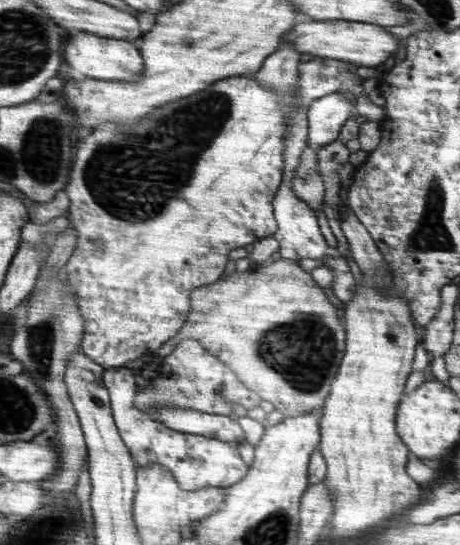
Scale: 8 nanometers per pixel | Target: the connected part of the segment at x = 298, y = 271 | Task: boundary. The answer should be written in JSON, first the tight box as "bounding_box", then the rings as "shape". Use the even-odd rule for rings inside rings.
{"bounding_box":[154,259,348,417],"shape":[[[280,259],[248,271],[236,271],[227,275],[226,280],[194,290],[192,302],[194,312],[189,314],[190,322],[186,328],[182,328],[182,332],[178,332],[178,336],[154,356],[168,356],[182,340],[198,340],[210,353],[229,365],[244,386],[253,390],[261,400],[271,402],[273,408],[285,417],[302,416],[325,406],[344,354],[344,338],[348,336],[344,336],[336,308],[328,302],[320,285],[316,286],[311,273],[304,271],[296,260]]]}

